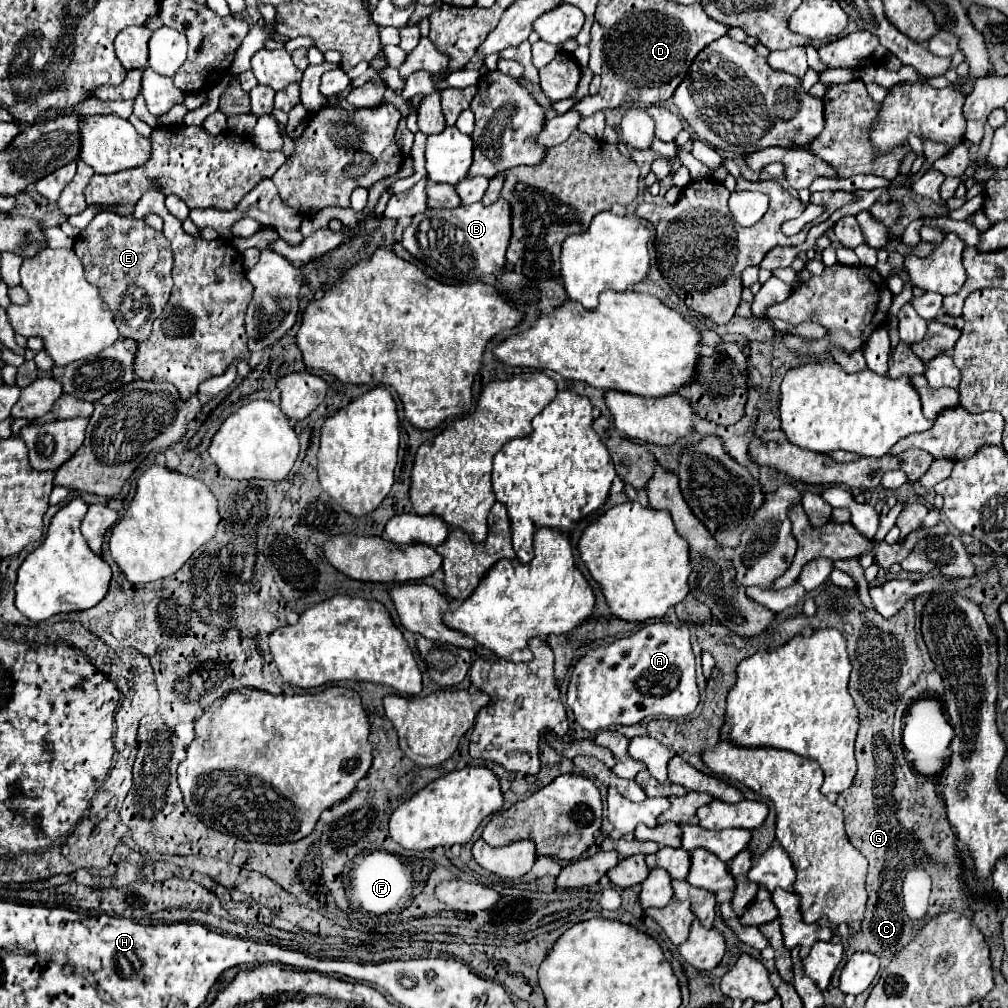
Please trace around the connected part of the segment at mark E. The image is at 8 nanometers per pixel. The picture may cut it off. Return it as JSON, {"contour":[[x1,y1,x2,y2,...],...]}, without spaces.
{"contour":[[101,212,79,232,73,250,83,262,85,280,99,288,103,302,115,318,119,334,137,342,145,340,151,334,153,320,167,304,173,286,173,256,163,232,153,230,143,220]]}

